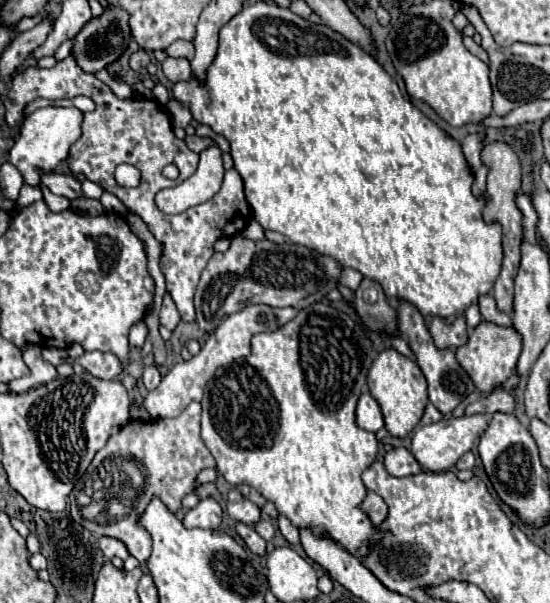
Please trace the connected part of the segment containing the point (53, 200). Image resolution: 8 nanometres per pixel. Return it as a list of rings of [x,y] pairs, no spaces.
[[[41,187],[41,191],[43,191],[43,201],[45,201],[45,203],[47,203],[47,207],[49,207],[51,211],[55,211],[55,213],[65,211],[65,209],[71,205],[71,201],[69,201],[69,199],[59,197],[59,195],[53,195],[47,187]]]

